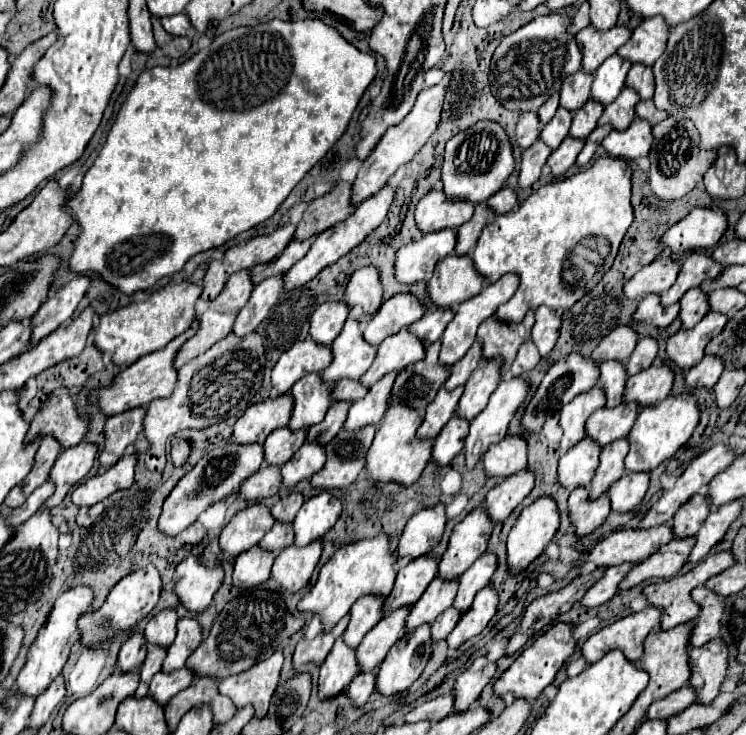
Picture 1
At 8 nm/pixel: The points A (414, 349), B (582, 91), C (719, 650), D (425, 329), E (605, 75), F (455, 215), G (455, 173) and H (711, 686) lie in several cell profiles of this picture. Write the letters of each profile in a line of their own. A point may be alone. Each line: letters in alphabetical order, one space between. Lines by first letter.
A
B
C H
D
E
F
G

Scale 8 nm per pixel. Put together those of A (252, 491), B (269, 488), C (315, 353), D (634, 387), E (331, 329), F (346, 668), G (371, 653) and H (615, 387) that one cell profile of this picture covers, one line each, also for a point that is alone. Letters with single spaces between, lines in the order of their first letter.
A B
C
D
E
F
G
H

